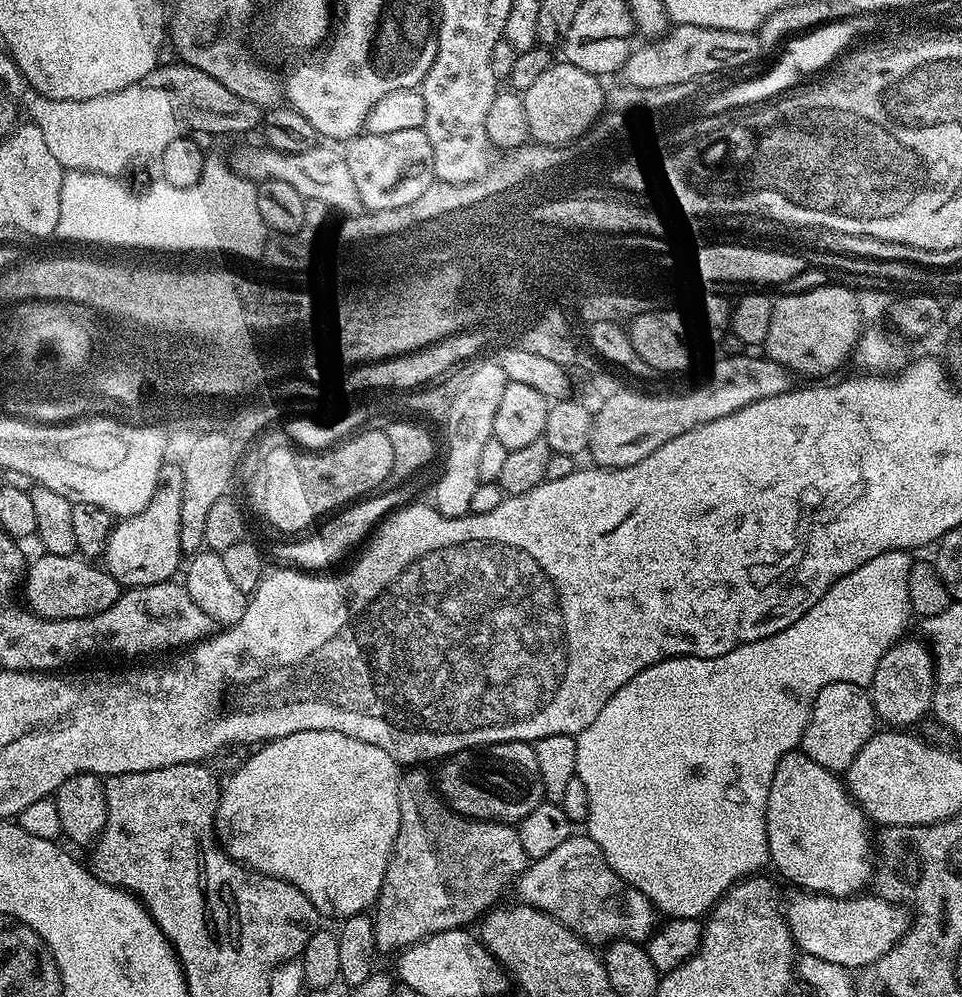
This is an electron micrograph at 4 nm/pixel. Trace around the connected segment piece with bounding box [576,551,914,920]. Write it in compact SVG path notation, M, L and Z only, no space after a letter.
M907 551L878 554L878 558L858 566L858 570L836 580L834 586L830 586L830 590L826 590L826 594L822 594L822 598L818 598L818 602L814 602L814 606L810 606L810 610L806 610L802 618L798 618L798 622L786 626L786 630L778 634L770 634L770 638L739 644L734 650L715 656L713 660L697 656L675 656L634 674L634 678L630 678L630 682L626 682L626 686L619 688L610 698L610 702L602 706L598 718L594 718L594 722L590 722L590 726L586 726L586 730L582 730L576 737L576 776L582 786L586 786L586 798L590 798L586 835L600 847L608 865L623 880L642 890L642 894L650 898L650 902L656 905L657 913L668 918L694 920L703 917L703 912L704 915L711 913L716 903L735 884L757 875L763 869L760 867L769 863L766 806L770 798L770 782L774 782L774 770L787 752L800 748L800 739L804 737L812 707L820 691L834 682L850 682L854 686L867 689L874 678L874 670L878 670L880 659L905 635L904 627L907 626L908 619L913 619L914 616L908 585L914 560L908 556L911 555Z

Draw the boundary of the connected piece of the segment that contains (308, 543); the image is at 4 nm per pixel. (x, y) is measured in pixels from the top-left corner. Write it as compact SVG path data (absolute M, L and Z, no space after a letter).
M409 479L405 481L404 484L398 485L398 487L394 490L390 490L389 493L382 494L369 494L337 511L335 515L331 517L331 520L325 521L321 523L319 527L315 530L309 531L307 535L303 538L296 538L293 544L280 544L276 548L276 556L280 559L280 562L283 562L288 566L295 566L300 570L328 570L331 564L336 564L340 559L343 558L344 555L347 554L351 548L359 549L361 545L365 543L373 535L374 529L381 522L388 519L389 516L392 515L393 512L396 512L400 508L404 508L410 503L413 503L417 499L416 496L420 492L420 488L416 485L417 481L415 479Z

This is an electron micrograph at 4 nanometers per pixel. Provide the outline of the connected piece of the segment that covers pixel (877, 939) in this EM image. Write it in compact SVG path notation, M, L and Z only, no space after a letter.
M801 891L786 904L788 928L792 931L795 947L803 954L814 954L826 962L838 962L849 970L863 970L878 962L904 935L908 933L910 914L899 903L886 900L879 894L857 894L855 896L819 896L817 892Z

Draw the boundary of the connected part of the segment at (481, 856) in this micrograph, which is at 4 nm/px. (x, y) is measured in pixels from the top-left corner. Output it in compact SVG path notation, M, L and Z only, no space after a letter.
M412 766L401 771L398 782L398 810L400 811L400 825L398 826L398 838L394 842L394 850L390 862L386 866L386 878L382 878L382 890L378 894L374 905L374 923L376 926L376 950L377 953L399 953L401 950L416 944L439 932L454 930L455 928L467 929L472 919L483 917L497 903L496 900L504 892L504 887L511 885L528 867L530 861L526 850L522 850L522 838L519 831L511 823L497 822L494 820L472 820L469 816L458 814L448 805L447 800L436 791L436 786L431 775L424 773L425 769L420 766Z

